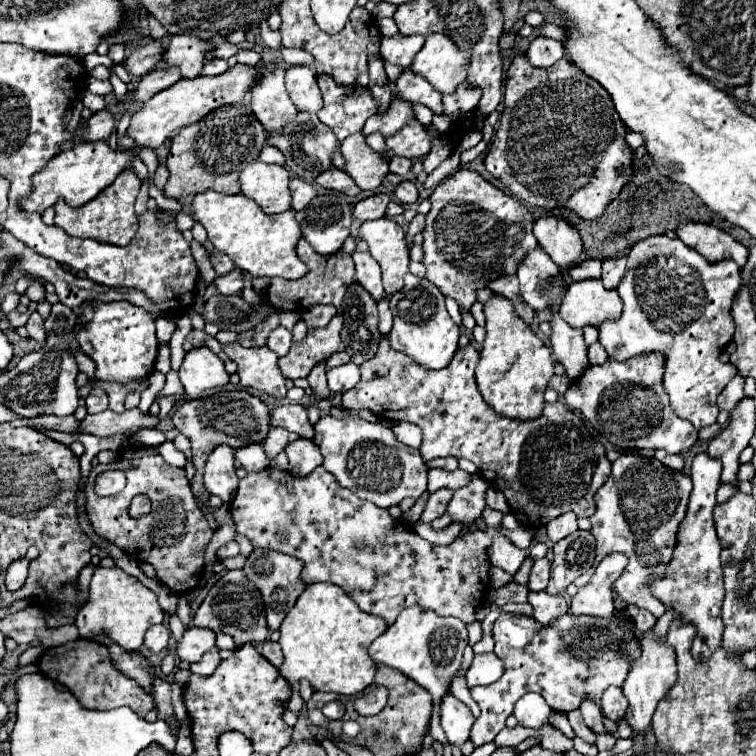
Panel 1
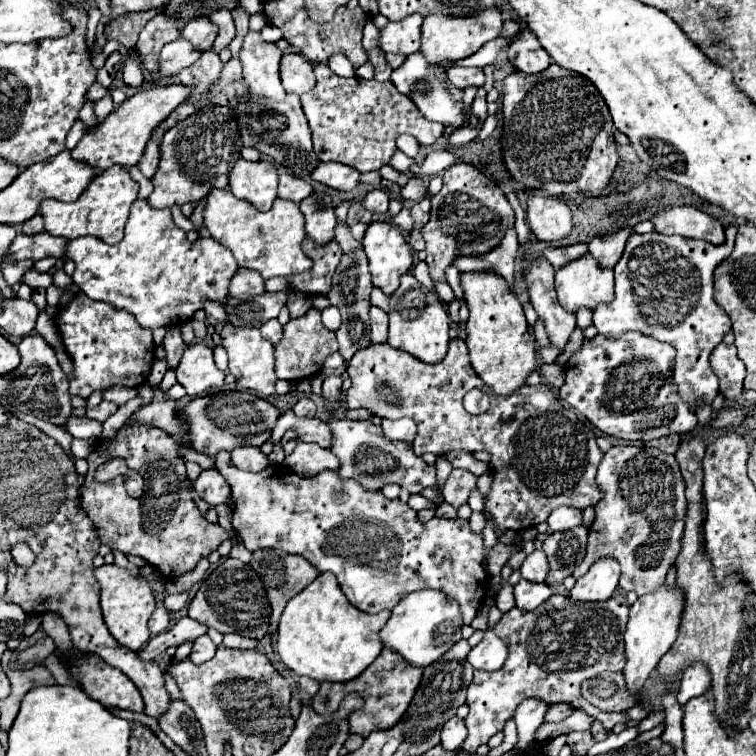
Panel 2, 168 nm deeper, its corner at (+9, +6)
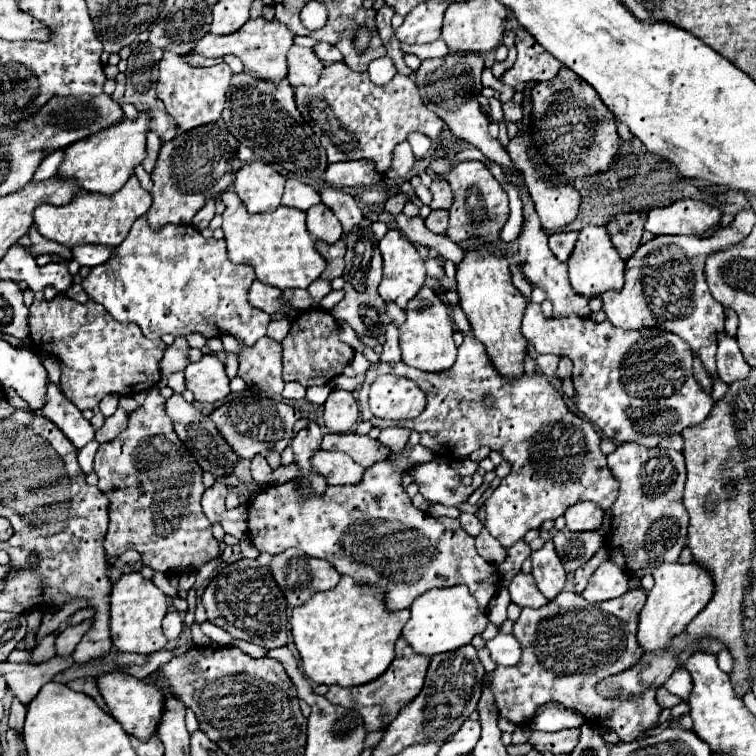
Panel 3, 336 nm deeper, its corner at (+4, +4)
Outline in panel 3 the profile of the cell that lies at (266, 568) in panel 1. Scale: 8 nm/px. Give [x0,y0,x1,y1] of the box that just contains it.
[271,548,341,608]

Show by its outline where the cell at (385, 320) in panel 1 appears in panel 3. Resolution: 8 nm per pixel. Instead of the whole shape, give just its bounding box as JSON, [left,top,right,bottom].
[381,324,401,362]

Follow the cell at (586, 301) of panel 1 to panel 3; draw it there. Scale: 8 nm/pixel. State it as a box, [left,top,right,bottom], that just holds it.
[567,224,625,298]

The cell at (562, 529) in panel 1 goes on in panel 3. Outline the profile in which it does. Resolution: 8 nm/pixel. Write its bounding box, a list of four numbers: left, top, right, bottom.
[565,502,603,532]

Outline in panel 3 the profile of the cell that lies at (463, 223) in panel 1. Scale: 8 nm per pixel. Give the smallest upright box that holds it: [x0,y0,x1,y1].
[441,160,509,244]

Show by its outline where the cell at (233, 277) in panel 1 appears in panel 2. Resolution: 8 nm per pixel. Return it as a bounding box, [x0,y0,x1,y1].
[230,268,264,300]

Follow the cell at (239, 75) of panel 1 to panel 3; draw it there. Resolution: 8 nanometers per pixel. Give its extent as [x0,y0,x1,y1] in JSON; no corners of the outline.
[57,112,149,194]

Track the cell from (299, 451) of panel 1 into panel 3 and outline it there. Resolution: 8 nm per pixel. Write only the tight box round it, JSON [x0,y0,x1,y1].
[311,450,365,486]

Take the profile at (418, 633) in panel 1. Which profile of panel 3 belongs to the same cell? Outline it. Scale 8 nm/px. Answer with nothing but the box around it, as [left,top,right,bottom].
[401,586,489,656]

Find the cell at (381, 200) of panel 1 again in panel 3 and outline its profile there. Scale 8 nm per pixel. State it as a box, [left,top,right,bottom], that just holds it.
[385,194,409,214]

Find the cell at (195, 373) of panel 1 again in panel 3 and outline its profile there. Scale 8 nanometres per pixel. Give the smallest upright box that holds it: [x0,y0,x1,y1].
[185,354,231,402]

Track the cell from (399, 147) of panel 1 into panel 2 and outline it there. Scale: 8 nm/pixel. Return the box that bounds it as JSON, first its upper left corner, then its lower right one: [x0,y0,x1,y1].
[300,64,444,172]

